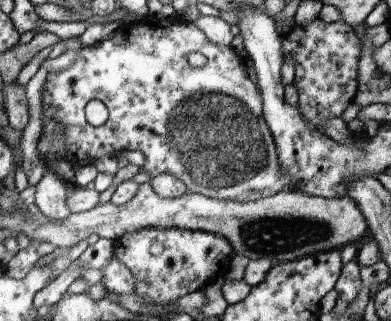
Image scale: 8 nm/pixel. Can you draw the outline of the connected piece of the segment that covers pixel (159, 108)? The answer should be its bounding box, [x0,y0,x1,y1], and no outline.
[43,16,296,202]

